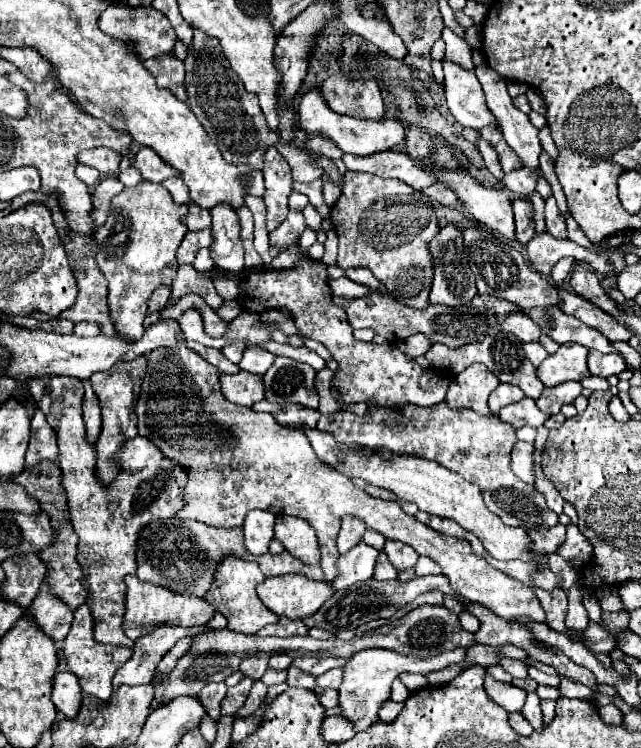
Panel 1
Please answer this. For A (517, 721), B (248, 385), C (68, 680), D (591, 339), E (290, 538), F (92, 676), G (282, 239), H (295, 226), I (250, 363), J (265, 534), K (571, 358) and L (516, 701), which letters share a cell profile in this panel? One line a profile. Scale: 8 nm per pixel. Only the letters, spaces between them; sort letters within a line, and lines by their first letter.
A
B
C
D
E
F
G H
I
J
K
L

